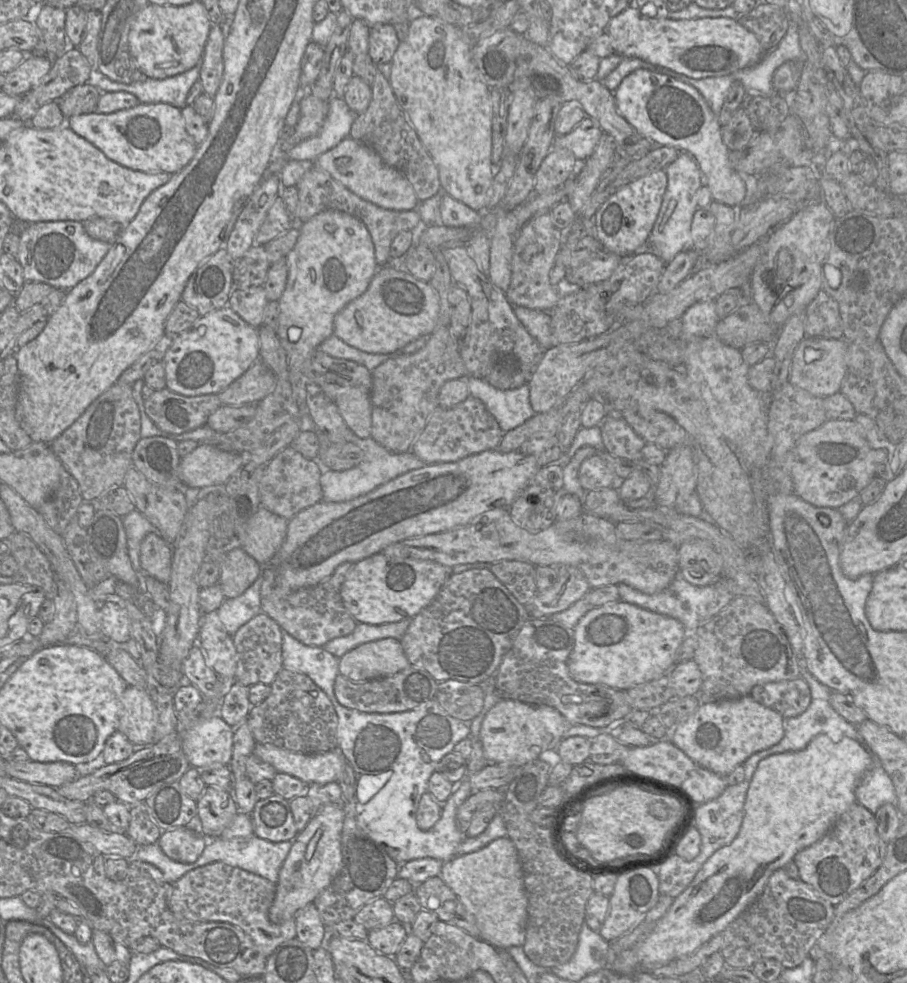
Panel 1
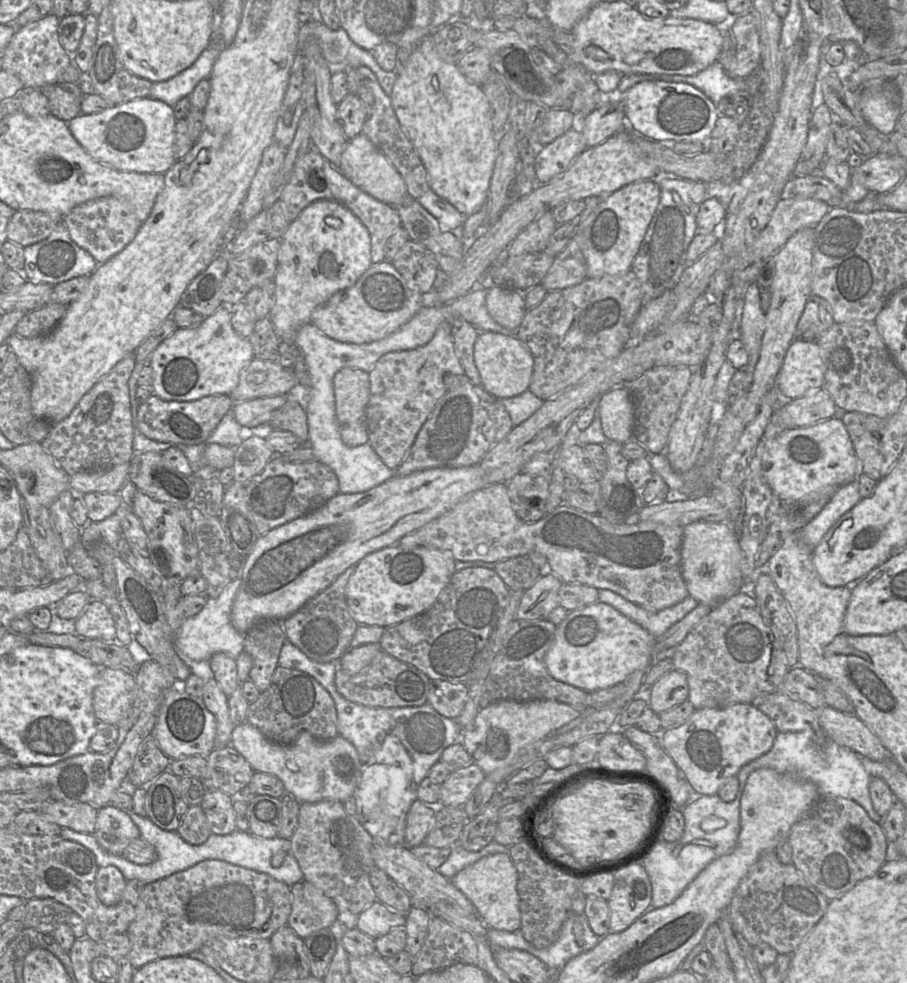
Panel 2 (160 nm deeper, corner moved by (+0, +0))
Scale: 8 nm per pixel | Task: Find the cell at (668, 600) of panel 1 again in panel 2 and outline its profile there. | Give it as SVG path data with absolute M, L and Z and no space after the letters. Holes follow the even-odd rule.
M608 589L599 590L598 602L612 606L621 614L642 626L655 638L661 636L672 625L682 620L699 605L699 603L689 595L682 602L674 606L651 612Z

